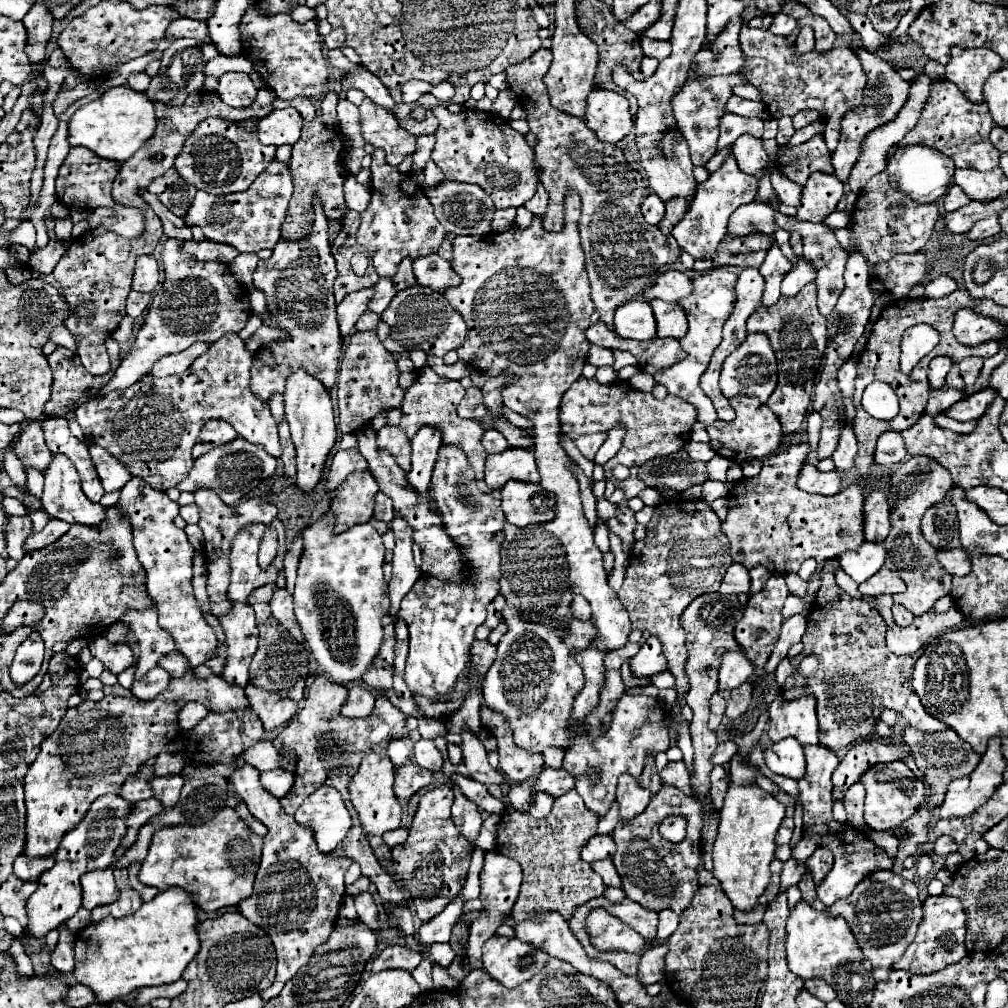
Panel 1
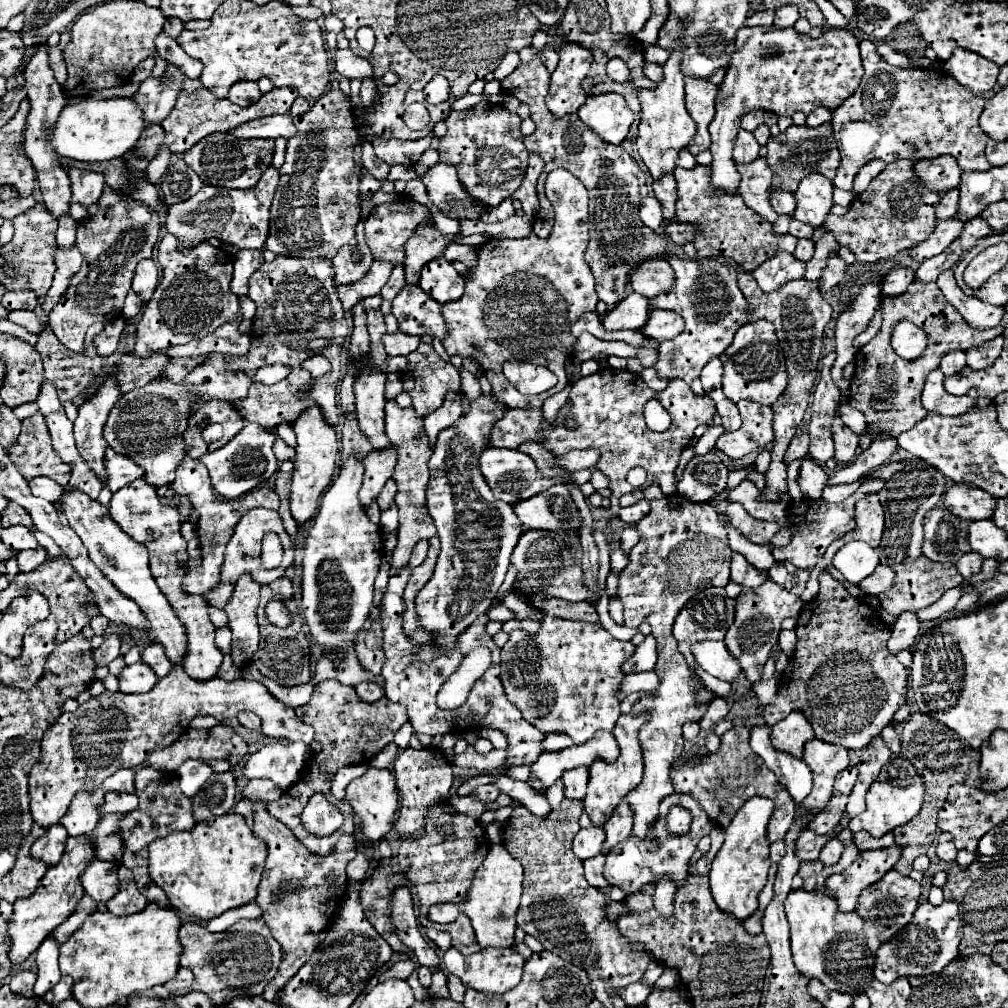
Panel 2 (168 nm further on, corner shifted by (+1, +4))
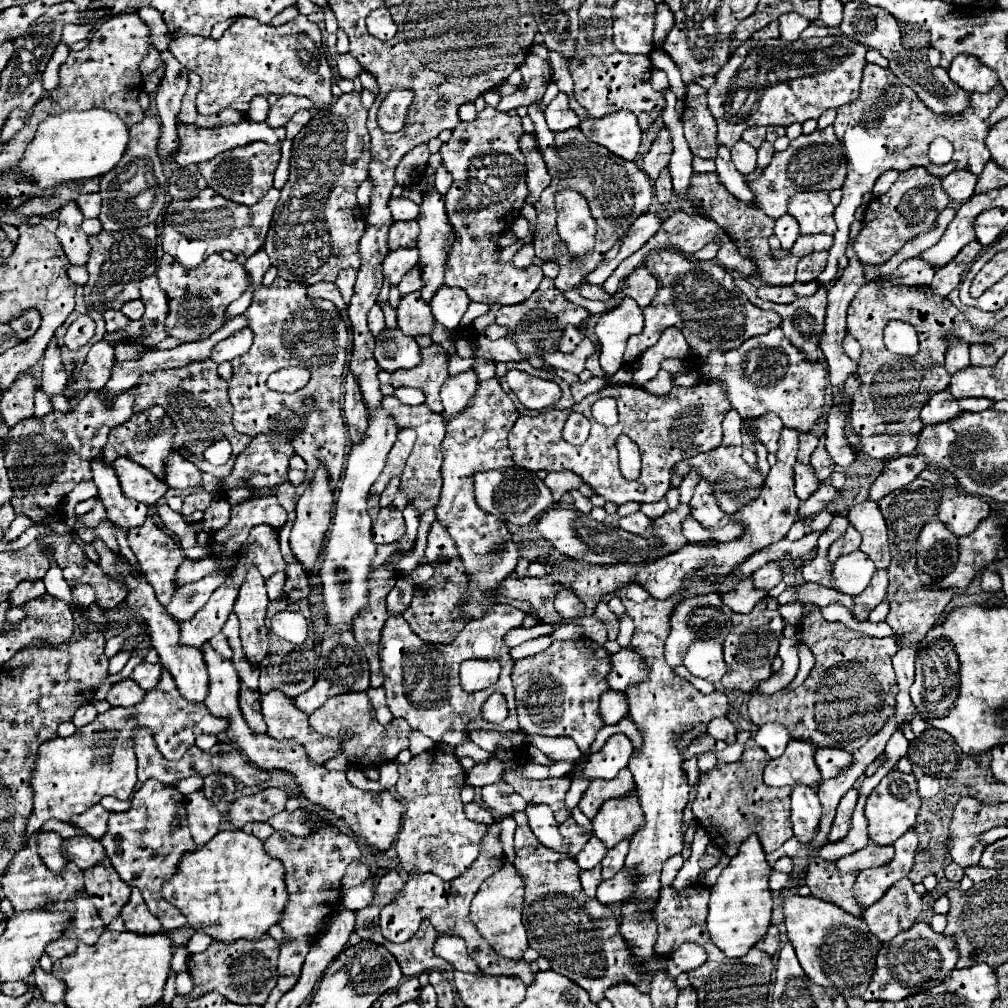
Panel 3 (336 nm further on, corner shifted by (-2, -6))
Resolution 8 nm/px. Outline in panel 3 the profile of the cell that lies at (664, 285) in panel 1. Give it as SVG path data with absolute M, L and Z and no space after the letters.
M641 266L625 280L623 292L627 294L627 298L633 298L639 304L639 308L645 308L657 296L659 282L645 266Z

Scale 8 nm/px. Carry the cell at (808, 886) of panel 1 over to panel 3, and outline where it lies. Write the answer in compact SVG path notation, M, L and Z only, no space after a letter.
M813 858L805 876L805 884L811 888L811 896L821 898L825 902L837 904L849 914L861 916L863 910L859 904L855 904L851 896L851 886L855 882L857 874L839 874L835 868L835 862L829 860L817 860Z

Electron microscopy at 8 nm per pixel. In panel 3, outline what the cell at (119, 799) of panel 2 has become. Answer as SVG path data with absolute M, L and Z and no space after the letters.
M95 804L93 808L89 808L87 812L83 812L81 816L71 816L69 822L73 822L75 826L83 828L89 836L93 838L101 838L105 832L107 832L107 822L109 822L109 812L101 806L101 804Z

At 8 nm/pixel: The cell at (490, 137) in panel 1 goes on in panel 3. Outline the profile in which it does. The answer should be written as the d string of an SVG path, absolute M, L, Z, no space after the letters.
M487 106L485 110L477 112L473 122L459 122L453 130L449 142L441 146L443 166L451 172L453 184L445 194L445 210L453 224L457 244L449 254L449 264L445 272L445 284L459 286L467 292L473 302L491 302L497 300L499 304L519 304L533 294L537 284L543 280L543 272L539 266L531 266L525 270L517 270L513 264L497 266L495 260L499 256L497 238L511 228L519 210L527 198L527 184L525 184L525 156L519 150L519 138L523 136L523 126L519 116L509 116L507 112L499 112L497 108Z

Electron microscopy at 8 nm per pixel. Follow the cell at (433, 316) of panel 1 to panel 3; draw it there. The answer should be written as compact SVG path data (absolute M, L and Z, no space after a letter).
M413 292L401 298L401 304L397 308L397 322L399 322L401 332L411 338L431 336L437 324L431 314L429 304L421 298L419 292Z

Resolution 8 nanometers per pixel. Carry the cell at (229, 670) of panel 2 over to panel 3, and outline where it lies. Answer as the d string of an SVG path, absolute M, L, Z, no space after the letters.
M241 684L239 690L239 708L243 712L243 718L247 720L249 728L257 734L265 732L265 722L261 716L261 706L259 706L259 692L249 690L245 684Z

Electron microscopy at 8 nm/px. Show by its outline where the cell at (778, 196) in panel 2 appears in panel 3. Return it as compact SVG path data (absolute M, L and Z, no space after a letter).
M789 214L781 216L777 222L775 222L775 236L781 240L781 248L783 250L789 250L797 236L799 236L799 226L797 226L797 220Z

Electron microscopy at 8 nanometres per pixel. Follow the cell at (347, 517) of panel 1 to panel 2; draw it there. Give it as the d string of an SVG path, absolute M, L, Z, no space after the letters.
M394 446L390 450L374 450L364 458L364 484L360 488L360 504L366 508L384 488L386 480L392 476L398 460L398 452Z

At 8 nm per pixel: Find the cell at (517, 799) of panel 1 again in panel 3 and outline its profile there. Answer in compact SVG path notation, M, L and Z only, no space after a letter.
M613 734L599 752L593 752L587 756L587 762L583 768L571 770L567 778L571 780L579 780L579 778L611 780L619 774L619 770L627 766L631 750L633 750L633 744L625 734Z

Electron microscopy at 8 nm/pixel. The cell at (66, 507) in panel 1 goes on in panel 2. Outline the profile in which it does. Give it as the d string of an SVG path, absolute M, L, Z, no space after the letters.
M74 490L68 496L62 498L62 512L68 516L70 528L80 536L82 544L88 548L90 560L102 570L102 574L130 600L134 600L146 622L148 622L148 638L152 642L158 642L164 646L166 650L166 658L170 658L170 662L180 664L182 662L182 654L186 652L186 630L182 626L182 622L178 622L178 616L174 614L172 606L166 602L164 594L160 592L160 588L156 586L150 568L148 568L148 550L144 546L140 546L140 542L134 542L128 534L124 534L120 530L120 526L116 522L112 522L108 508L98 504L92 498L86 498L86 494Z

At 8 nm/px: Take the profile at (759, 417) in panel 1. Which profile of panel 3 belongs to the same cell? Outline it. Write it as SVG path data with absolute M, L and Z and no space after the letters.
M763 414L757 418L745 418L743 426L745 426L747 436L757 438L769 452L777 452L777 440L783 428L783 422L779 416Z

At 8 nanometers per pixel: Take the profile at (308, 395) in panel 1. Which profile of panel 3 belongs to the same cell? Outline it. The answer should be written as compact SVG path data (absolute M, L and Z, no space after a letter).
M321 464L315 470L315 476L311 478L311 482L307 484L305 492L301 494L299 502L297 502L297 516L293 522L293 530L291 530L291 550L295 554L295 558L303 564L305 572L313 570L313 564L317 560L317 554L325 542L325 532L329 528L329 520L331 520L331 506L333 506L333 490L331 490L331 480L329 480L329 472L327 468Z

